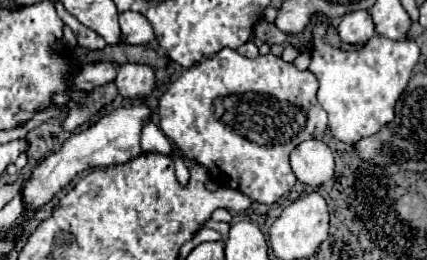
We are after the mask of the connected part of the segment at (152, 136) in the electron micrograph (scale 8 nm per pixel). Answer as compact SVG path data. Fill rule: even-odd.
M148 120L146 128L142 128L140 146L142 146L144 152L160 152L160 154L170 154L172 152L170 140L166 140L166 136L158 130L158 126L152 120Z

